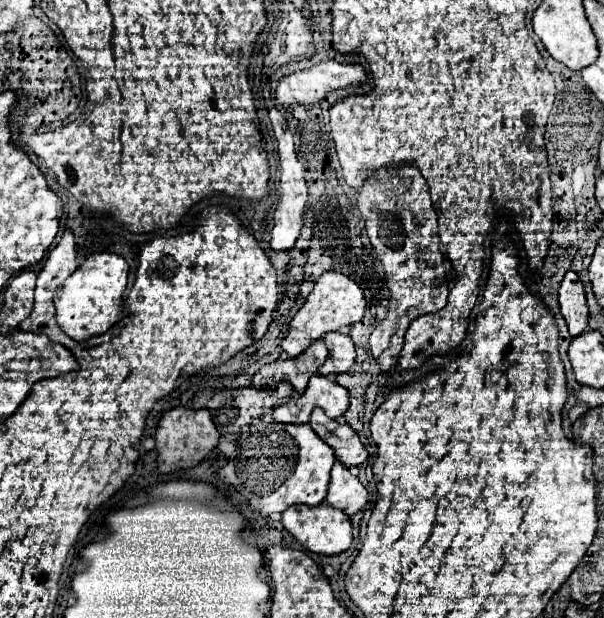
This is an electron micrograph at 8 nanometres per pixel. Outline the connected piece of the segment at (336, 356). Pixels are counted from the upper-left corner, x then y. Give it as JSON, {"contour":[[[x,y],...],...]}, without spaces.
{"contour":[[[327,333],[323,341],[329,349],[329,357],[317,373],[323,377],[347,373],[355,363],[355,345],[351,337],[345,333]]]}

